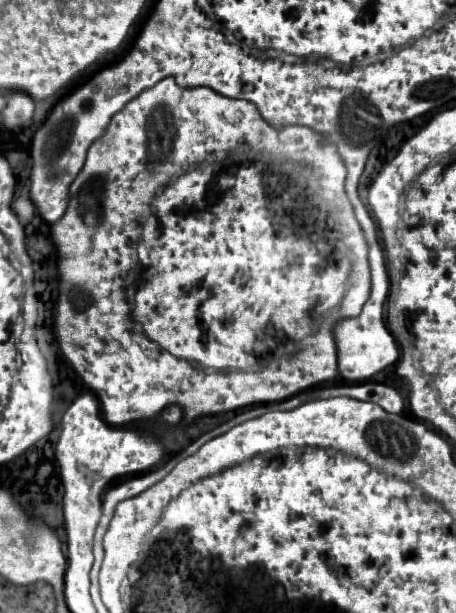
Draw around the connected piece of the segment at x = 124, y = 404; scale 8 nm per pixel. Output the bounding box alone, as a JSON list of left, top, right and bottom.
[51,78,371,426]

